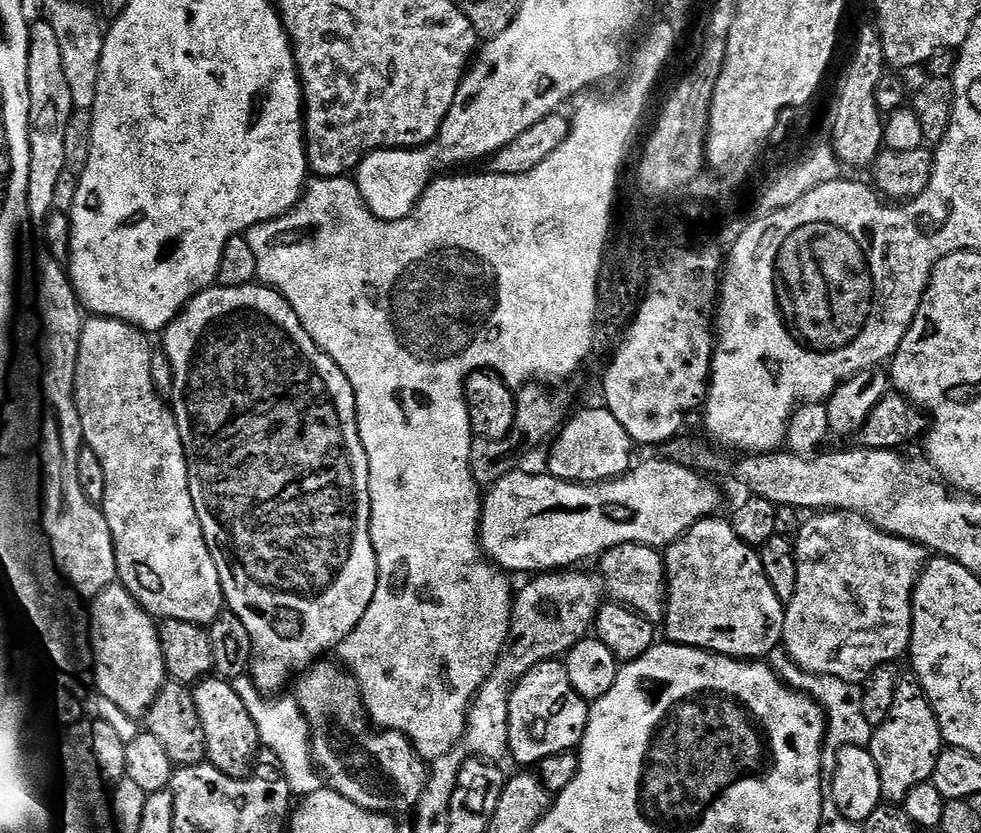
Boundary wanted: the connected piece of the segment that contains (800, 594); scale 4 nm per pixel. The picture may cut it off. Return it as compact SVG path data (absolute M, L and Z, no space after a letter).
M824 510L819 514L812 514L808 521L800 528L800 533L794 536L796 545L796 561L798 562L798 586L794 590L794 598L787 601L784 609L784 639L782 644L788 649L789 658L805 672L818 675L836 675L838 678L859 681L866 678L875 668L883 664L899 661L900 655L909 651L912 642L912 592L920 573L926 563L926 548L916 544L913 540L904 540L901 536L892 536L881 528L876 528L855 512L842 512L839 510Z

